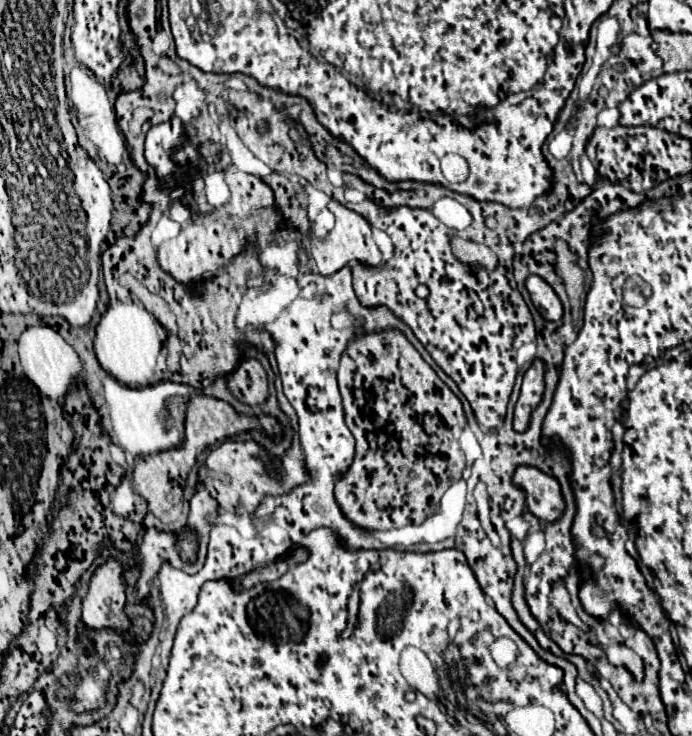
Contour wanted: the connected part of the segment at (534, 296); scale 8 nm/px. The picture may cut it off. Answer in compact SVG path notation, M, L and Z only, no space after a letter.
M529 276L525 286L529 290L533 306L545 320L559 320L563 316L563 304L557 292L541 276Z

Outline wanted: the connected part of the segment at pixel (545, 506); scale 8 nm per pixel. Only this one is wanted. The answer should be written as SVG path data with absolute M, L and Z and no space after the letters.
M519 466L513 474L513 484L525 492L527 508L539 520L553 522L561 516L565 502L561 500L561 488L553 476L547 476L533 466Z

